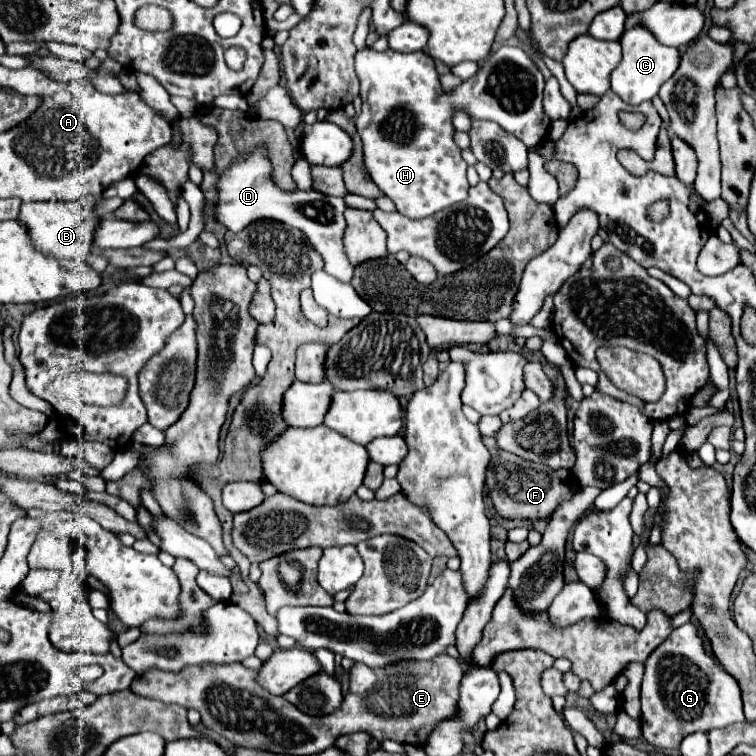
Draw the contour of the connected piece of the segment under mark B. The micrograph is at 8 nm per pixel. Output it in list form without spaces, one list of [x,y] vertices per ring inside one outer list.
[[[83,197],[83,201],[39,201],[39,203],[23,203],[19,221],[29,229],[29,235],[35,243],[35,247],[47,255],[69,259],[69,257],[87,257],[93,247],[93,235],[99,227],[99,215],[95,213],[95,205],[101,197]]]

